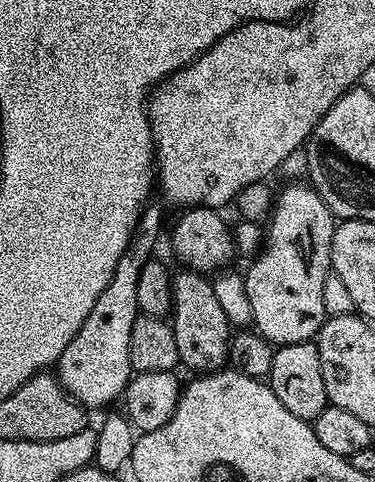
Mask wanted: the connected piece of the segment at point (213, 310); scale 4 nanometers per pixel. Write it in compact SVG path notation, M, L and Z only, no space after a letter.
M182 269L182 272L173 274L172 282L172 302L173 312L170 324L176 337L176 345L180 363L198 373L217 372L222 369L229 360L229 339L232 334L232 326L226 319L226 313L219 306L218 297L214 293L212 281L203 273Z

